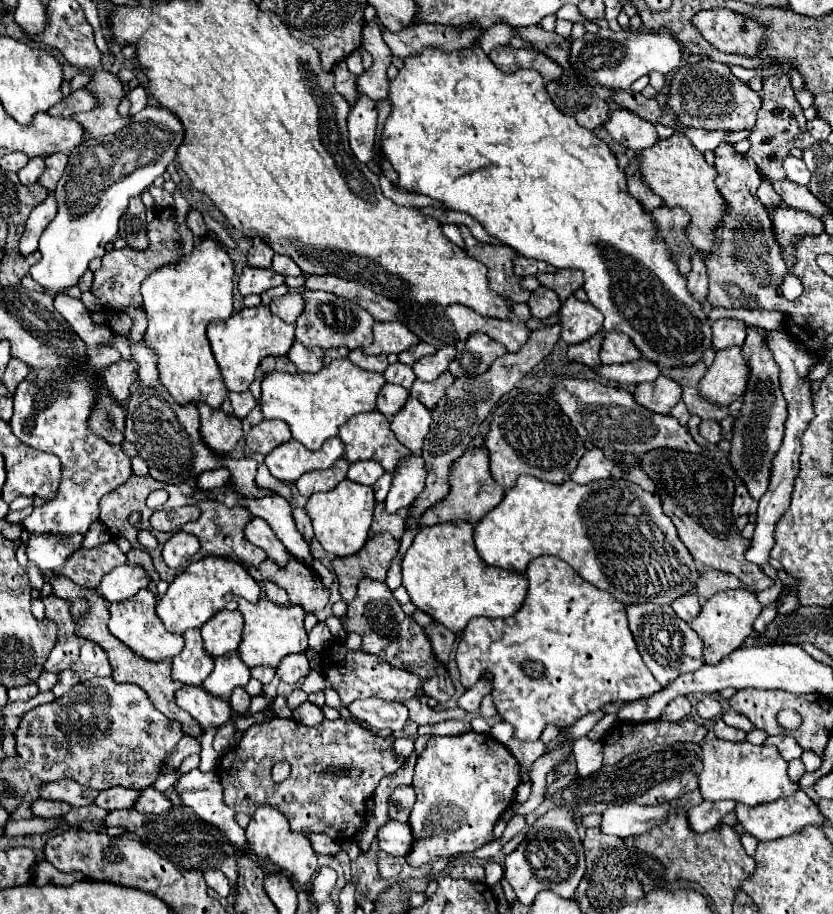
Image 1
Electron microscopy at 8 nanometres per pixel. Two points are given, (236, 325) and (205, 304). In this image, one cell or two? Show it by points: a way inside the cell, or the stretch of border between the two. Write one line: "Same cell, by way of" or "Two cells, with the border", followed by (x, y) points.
Two cells, with the border (230, 393), (225, 386), (219, 365), (212, 355), (211, 343), (207, 338), (207, 328), (212, 321), (228, 320), (234, 312)

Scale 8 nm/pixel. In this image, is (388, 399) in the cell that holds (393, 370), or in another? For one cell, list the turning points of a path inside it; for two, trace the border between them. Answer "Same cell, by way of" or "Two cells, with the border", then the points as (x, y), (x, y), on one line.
Two cells, with the border (386, 381), (391, 384), (398, 384), (400, 387), (406, 388), (409, 391)

